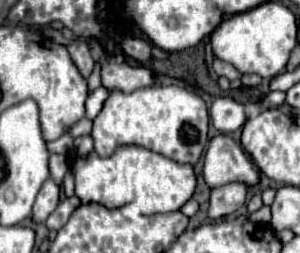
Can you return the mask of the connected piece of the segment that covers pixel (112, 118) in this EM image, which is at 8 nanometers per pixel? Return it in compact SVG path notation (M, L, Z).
M147 85L147 87L135 89L131 93L123 93L121 89L111 89L101 113L93 121L91 137L95 139L95 151L99 157L113 155L117 145L139 145L139 147L145 147L149 151L155 151L155 153L175 161L175 163L195 165L209 143L207 133L209 133L209 115L207 115L205 101L199 94L176 85Z

